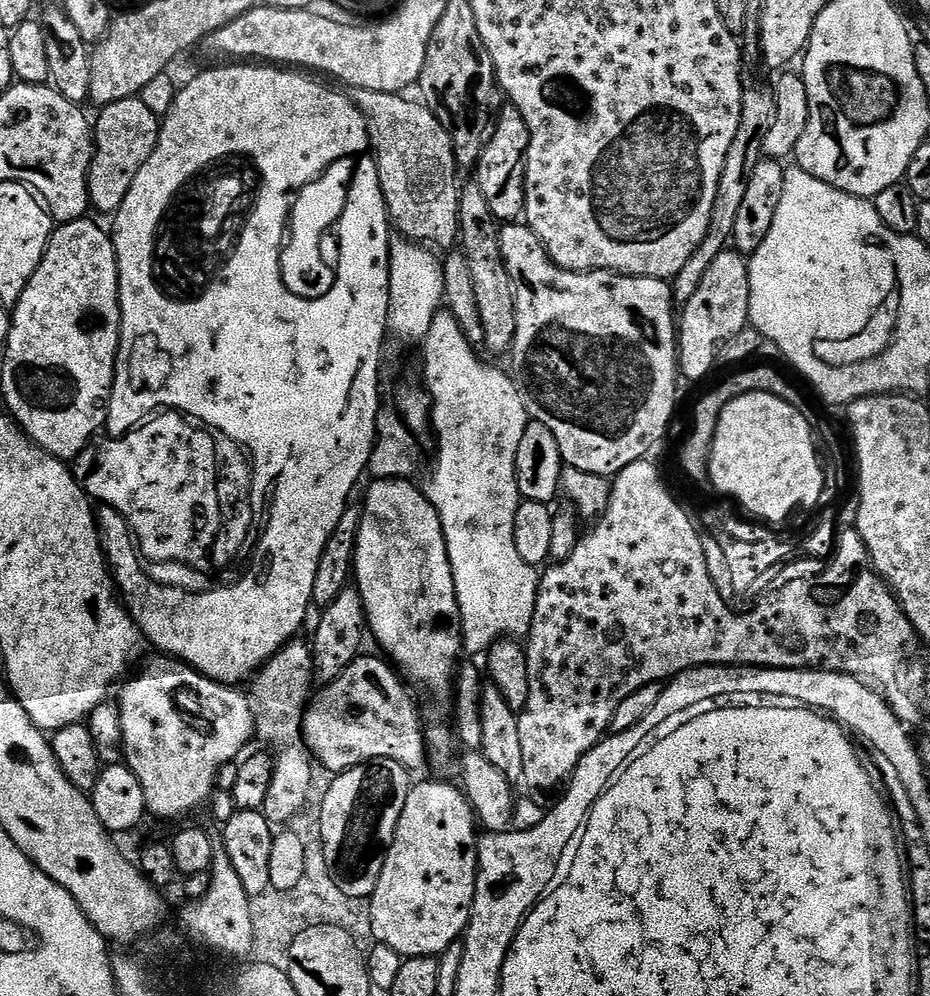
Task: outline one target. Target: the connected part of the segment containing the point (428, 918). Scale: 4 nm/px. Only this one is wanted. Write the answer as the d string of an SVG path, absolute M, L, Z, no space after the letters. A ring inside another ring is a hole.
M428 780L425 784L414 784L407 789L400 805L396 830L390 837L392 845L389 848L387 845L383 853L376 885L367 901L368 917L375 943L390 946L404 958L439 957L463 937L472 913L472 899L476 889L478 821L467 796L455 783L452 785L443 784L440 780Z

